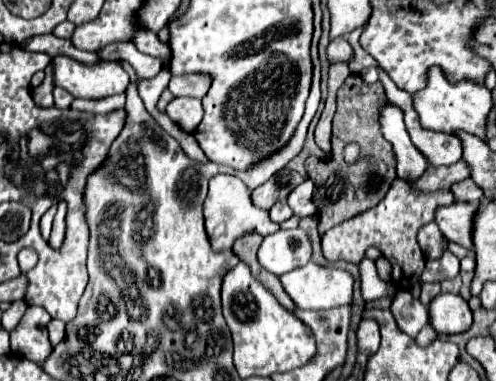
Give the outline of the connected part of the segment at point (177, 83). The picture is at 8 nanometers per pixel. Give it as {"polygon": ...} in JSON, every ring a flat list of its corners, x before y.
{"polygon":[[184,74,174,76,170,80,170,92,174,96,192,96,192,98,204,98,210,90,212,76,210,74]]}

